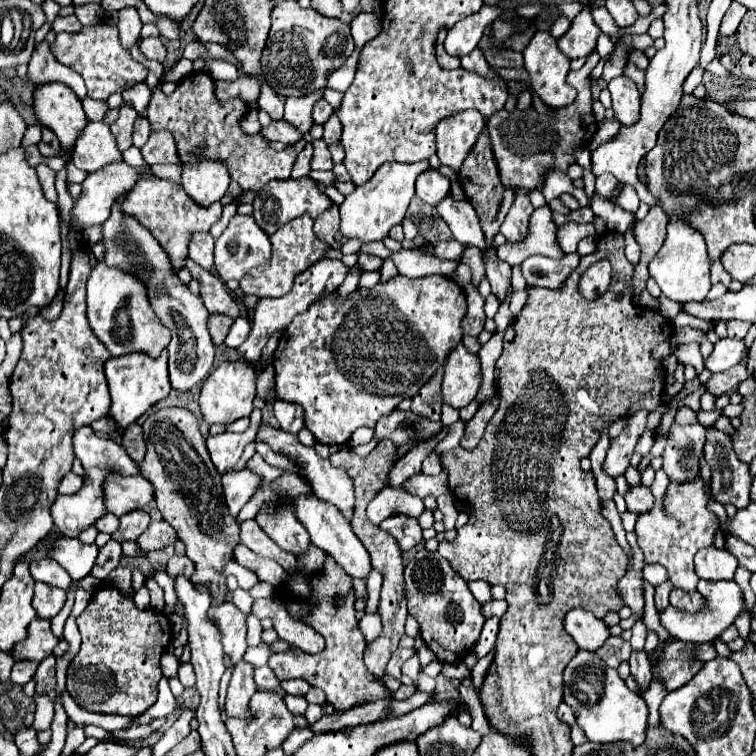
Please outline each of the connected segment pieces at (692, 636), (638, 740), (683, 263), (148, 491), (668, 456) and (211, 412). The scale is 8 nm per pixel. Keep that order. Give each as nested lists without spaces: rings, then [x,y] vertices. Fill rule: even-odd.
[[[699,581],[697,591],[703,595],[705,603],[699,609],[699,613],[679,613],[679,609],[665,609],[665,613],[659,613],[661,625],[681,641],[697,641],[697,643],[711,643],[717,639],[729,625],[735,623],[735,619],[745,611],[745,601],[741,595],[741,589],[735,581]]]
[[[579,651],[565,667],[565,697],[563,701],[575,713],[577,725],[593,743],[631,741],[635,747],[645,741],[647,705],[639,693],[627,689],[617,669],[607,667],[593,651]]]
[[[669,221],[667,237],[655,259],[649,263],[649,273],[669,299],[679,303],[703,301],[711,289],[711,281],[709,281],[707,247],[701,233],[683,221]]]
[[[107,473],[101,487],[107,513],[113,513],[115,517],[143,509],[153,501],[153,487],[149,487],[145,477],[141,475],[123,477],[119,473]]]
[[[695,423],[689,427],[681,427],[681,425],[672,424],[670,429],[669,441],[667,447],[663,451],[663,471],[667,473],[667,477],[671,481],[685,481],[687,477],[699,475],[699,459],[703,455],[703,445],[705,445],[705,427]]]
[[[245,359],[239,361],[227,361],[221,363],[205,381],[203,389],[201,389],[201,413],[203,419],[213,425],[213,423],[233,423],[241,417],[249,417],[249,413],[253,411],[253,397],[255,397],[255,363],[249,363]]]

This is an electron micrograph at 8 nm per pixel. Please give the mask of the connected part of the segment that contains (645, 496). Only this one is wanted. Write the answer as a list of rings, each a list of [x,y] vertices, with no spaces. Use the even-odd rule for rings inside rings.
[[[633,485],[629,487],[627,495],[625,495],[625,503],[627,503],[627,509],[641,515],[641,513],[647,513],[651,507],[653,507],[653,495],[649,491],[649,487],[645,485]]]

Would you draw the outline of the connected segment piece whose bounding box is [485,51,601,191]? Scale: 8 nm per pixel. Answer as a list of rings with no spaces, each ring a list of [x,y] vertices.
[[[591,53],[585,65],[579,71],[571,71],[567,81],[577,89],[577,99],[561,109],[555,109],[551,115],[541,115],[533,107],[529,111],[513,111],[501,109],[487,119],[487,135],[491,139],[491,149],[497,161],[497,169],[501,173],[501,183],[507,189],[533,191],[541,189],[545,175],[553,169],[561,169],[567,173],[567,167],[575,163],[575,151],[585,147],[589,139],[597,133],[597,121],[593,117],[593,97],[589,87],[589,73],[599,63],[599,53]]]

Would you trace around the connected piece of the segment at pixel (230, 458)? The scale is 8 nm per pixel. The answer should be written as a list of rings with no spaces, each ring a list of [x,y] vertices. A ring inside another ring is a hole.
[[[255,409],[251,413],[251,425],[247,431],[243,431],[243,433],[225,431],[221,435],[207,437],[207,449],[209,449],[211,459],[219,473],[227,473],[229,469],[233,469],[235,463],[239,461],[245,445],[253,443],[257,439],[257,431],[261,425],[259,421],[261,421],[261,409]]]

